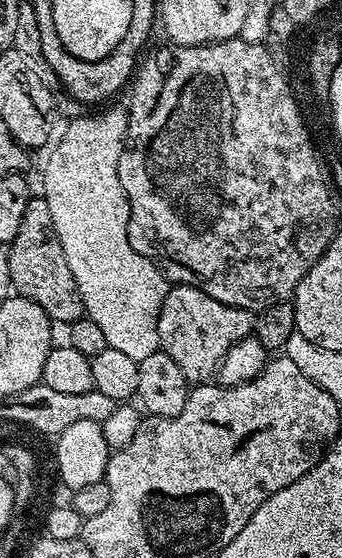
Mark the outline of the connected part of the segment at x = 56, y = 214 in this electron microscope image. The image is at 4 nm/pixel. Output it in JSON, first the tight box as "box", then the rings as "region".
{"box":[43,107,167,360],"region":[[[102,107],[94,116],[84,114],[68,121],[65,133],[56,137],[53,153],[45,164],[45,189],[43,195],[47,206],[51,206],[51,222],[61,243],[67,266],[79,286],[81,307],[84,315],[103,330],[110,348],[128,354],[130,358],[142,360],[159,351],[161,343],[157,333],[159,310],[167,291],[164,272],[129,244],[129,199],[119,186],[119,158],[125,149],[125,135],[129,129],[129,113],[124,107]]]}

